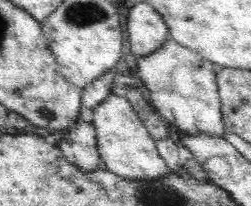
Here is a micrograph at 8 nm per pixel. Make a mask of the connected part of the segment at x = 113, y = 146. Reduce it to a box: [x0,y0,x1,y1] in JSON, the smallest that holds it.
[91,93,172,182]

